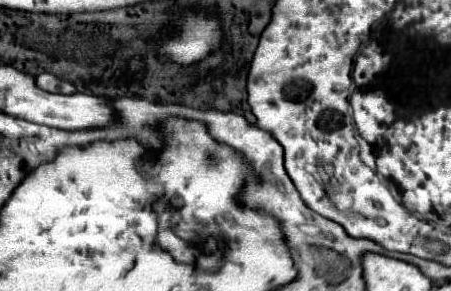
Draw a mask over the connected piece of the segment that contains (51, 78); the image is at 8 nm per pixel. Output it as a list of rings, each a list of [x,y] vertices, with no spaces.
[[[41,73],[37,75],[37,87],[43,89],[43,91],[69,91],[69,93],[75,93],[75,85],[69,83],[69,81],[63,81],[51,73]]]

